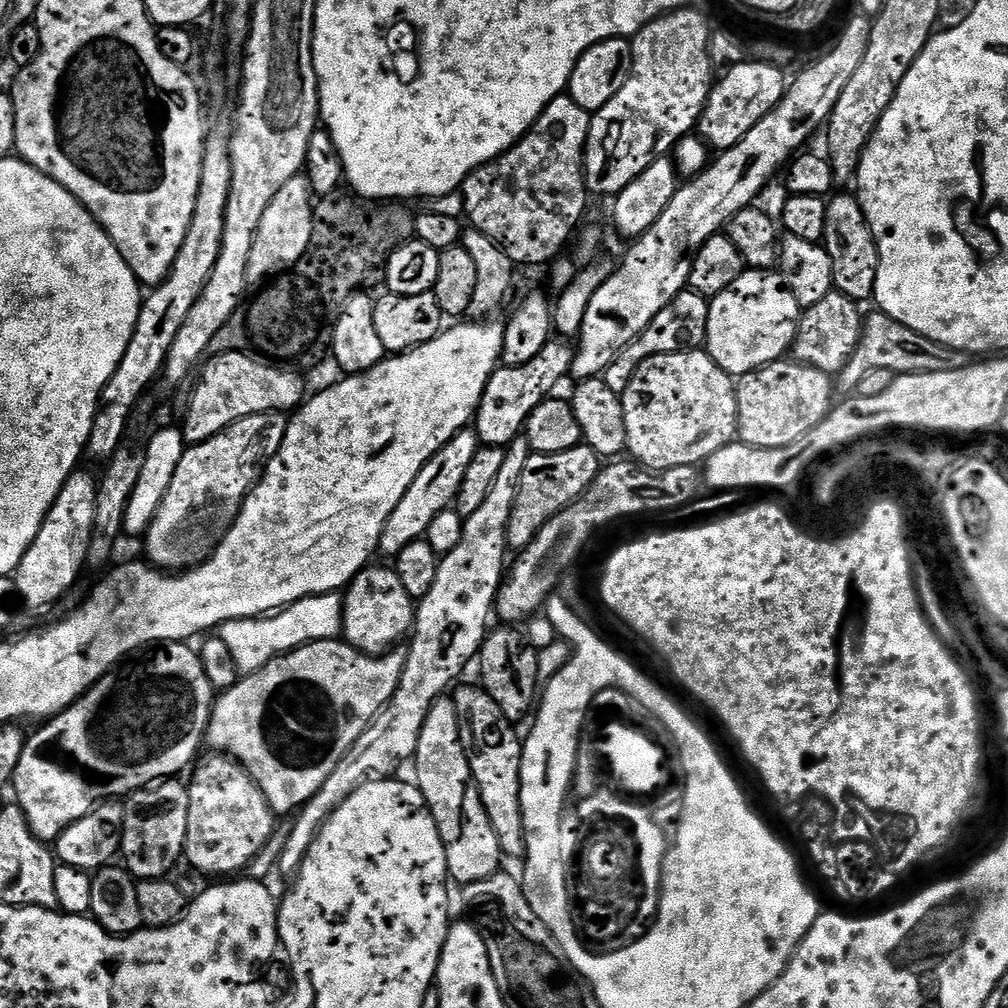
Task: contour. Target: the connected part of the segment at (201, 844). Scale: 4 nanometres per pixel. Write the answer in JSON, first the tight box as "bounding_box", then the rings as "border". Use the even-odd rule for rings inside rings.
{"bounding_box":[183,754,274,878],"border":[[[227,754],[208,755],[212,756],[195,765],[196,773],[188,784],[190,810],[183,859],[189,860],[198,871],[220,878],[223,872],[247,869],[272,836],[274,813],[240,761]]]}

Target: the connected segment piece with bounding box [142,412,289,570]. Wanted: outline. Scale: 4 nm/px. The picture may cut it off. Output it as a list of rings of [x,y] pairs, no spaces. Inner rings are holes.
[[[263,412],[242,418],[231,424],[226,430],[214,434],[201,444],[185,447],[182,462],[178,462],[178,470],[174,470],[174,478],[170,482],[170,490],[162,498],[158,506],[158,514],[154,514],[154,522],[150,522],[142,543],[148,551],[147,559],[161,570],[187,570],[204,563],[212,557],[212,552],[223,540],[230,526],[238,518],[240,508],[249,492],[260,479],[265,463],[282,446],[282,438],[288,429],[289,417],[283,412]]]

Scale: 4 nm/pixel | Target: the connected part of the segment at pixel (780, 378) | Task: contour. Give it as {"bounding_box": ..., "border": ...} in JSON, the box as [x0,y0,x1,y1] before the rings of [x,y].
{"bounding_box":[736,358,834,448],"border":[[[781,358],[739,377],[736,384],[739,443],[755,448],[781,448],[810,434],[834,407],[832,380],[829,373],[801,364],[795,358]]]}

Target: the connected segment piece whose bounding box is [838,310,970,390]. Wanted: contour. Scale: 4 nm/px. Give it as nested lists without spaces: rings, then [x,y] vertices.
[[[872,310],[872,313],[870,311],[867,313],[860,346],[849,358],[843,372],[839,373],[838,380],[852,390],[855,389],[860,374],[870,368],[885,368],[893,374],[907,374],[909,372],[949,372],[969,367],[969,364],[969,353],[954,350],[950,346],[942,346],[942,342],[934,342],[934,338],[926,338],[926,334],[918,334],[918,330],[910,330],[910,326],[902,326],[902,322],[890,318],[885,312]]]

